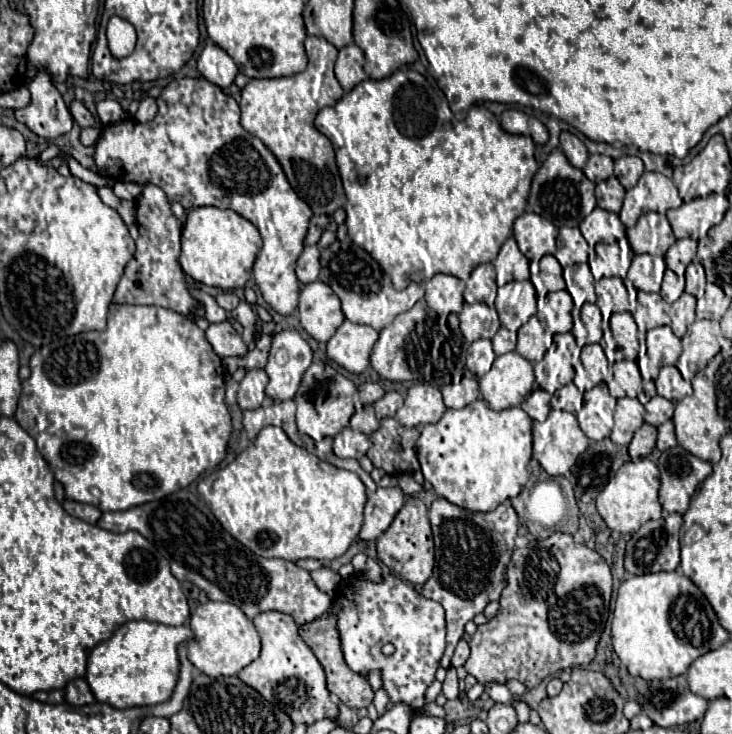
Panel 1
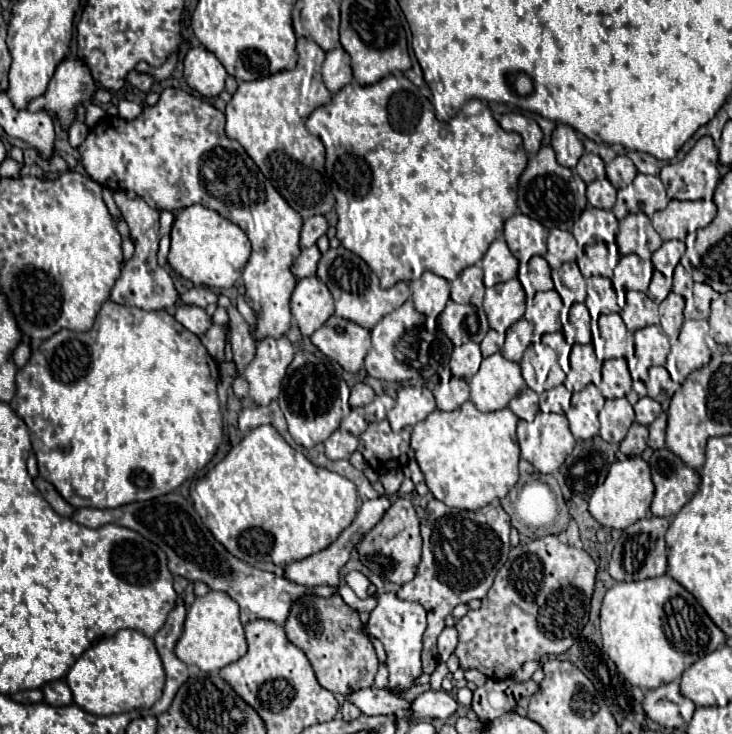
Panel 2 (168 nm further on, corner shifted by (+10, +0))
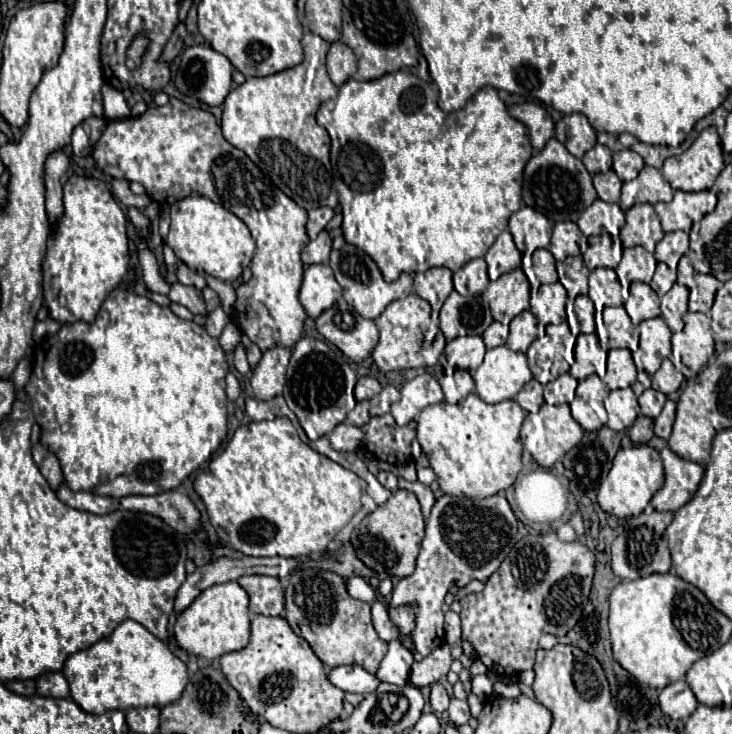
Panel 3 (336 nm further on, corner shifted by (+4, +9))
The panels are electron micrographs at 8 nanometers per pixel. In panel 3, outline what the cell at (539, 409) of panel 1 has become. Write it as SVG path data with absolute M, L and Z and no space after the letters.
M531 379L519 393L517 393L517 399L515 399L521 409L525 409L527 413L537 413L539 407L543 405L543 387L539 381Z

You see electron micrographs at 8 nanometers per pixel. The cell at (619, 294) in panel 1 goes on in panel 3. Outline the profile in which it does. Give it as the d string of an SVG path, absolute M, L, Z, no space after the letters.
M593 269L589 275L589 297L595 303L595 309L603 311L605 307L623 305L621 285L613 269Z

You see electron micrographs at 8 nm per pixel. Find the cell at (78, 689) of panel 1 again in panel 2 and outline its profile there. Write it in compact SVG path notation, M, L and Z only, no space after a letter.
M65 680L49 682L41 690L45 694L45 702L51 704L51 706L67 706L67 704L73 702L73 694L71 694L69 686L65 684Z

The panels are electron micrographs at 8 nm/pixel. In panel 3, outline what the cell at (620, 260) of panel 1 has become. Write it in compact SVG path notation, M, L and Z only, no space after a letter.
M609 203L609 205L615 205L613 211L617 215L623 215L623 223L619 227L617 237L615 237L615 233L613 235L608 233L611 240L607 240L607 231L603 231L601 235L589 235L589 237L584 235L588 239L588 248L582 256L585 265L590 271L598 267L615 269L622 258L624 248L620 240L620 230L625 224L625 212L618 204Z

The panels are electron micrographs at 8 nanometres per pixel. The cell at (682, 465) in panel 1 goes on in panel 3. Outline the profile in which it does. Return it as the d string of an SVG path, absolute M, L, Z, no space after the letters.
M663 449L661 459L665 465L665 485L655 493L651 505L657 511L677 511L697 491L703 479L703 469L693 461L681 459L671 449Z

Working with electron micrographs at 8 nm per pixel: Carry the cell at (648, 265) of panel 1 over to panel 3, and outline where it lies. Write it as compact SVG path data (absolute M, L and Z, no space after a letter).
M631 247L631 249L623 249L623 259L615 271L621 285L629 285L633 281L651 283L656 266L657 261L653 253L645 251L643 247Z

